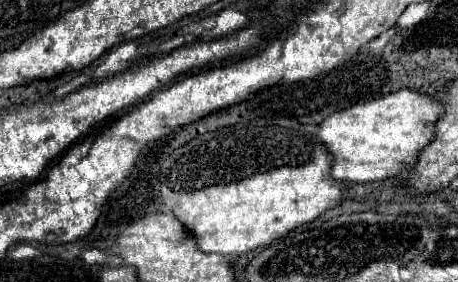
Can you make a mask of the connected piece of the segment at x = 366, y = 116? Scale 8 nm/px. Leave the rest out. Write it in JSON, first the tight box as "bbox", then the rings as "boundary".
{"bbox":[316,89,442,183],"boundary":[[[400,89],[386,97],[356,103],[348,109],[328,115],[318,125],[316,137],[320,143],[324,143],[326,151],[334,159],[330,169],[332,179],[368,183],[400,175],[414,163],[420,147],[432,139],[432,131],[426,125],[434,123],[440,113],[442,107],[438,101],[432,101],[428,95],[410,89]]]}

